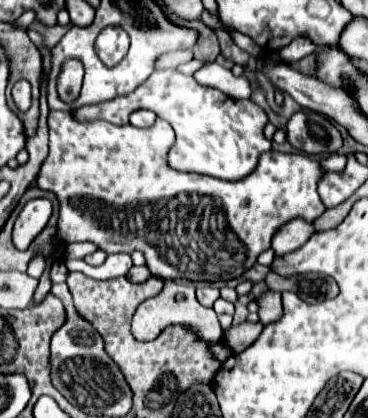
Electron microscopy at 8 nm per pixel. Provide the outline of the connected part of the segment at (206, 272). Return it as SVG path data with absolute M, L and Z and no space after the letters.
M50 112L50 154L44 160L36 178L38 188L52 190L60 200L58 230L64 242L90 240L106 254L122 254L140 250L146 256L146 266L156 278L186 278L186 280L228 280L244 274L254 266L260 252L270 248L272 234L284 222L300 216L314 222L326 208L318 198L316 182L320 180L320 166L306 154L264 152L252 174L236 182L214 180L202 174L184 174L166 166L168 148L174 142L172 126L156 118L150 128L136 128L132 124L116 126L104 120L76 122L70 112Z

